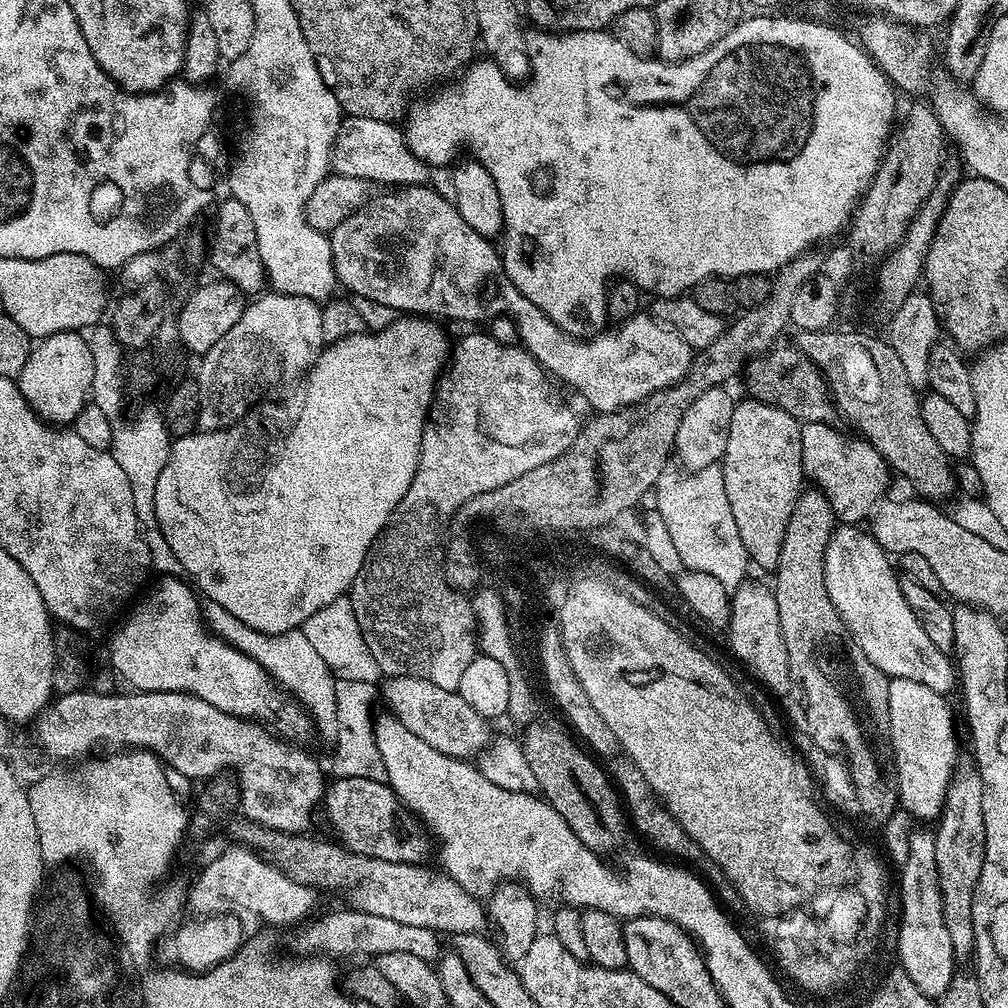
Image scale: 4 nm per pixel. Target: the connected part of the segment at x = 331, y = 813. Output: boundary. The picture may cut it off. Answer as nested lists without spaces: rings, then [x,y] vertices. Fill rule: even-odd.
[[[362,777],[333,779],[324,790],[323,812],[329,826],[336,831],[335,839],[356,855],[419,865],[420,856],[428,852],[429,833],[419,819],[405,809],[396,792],[384,780]]]

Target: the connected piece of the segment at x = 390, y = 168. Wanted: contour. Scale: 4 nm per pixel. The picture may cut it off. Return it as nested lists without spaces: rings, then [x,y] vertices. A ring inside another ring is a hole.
[[[344,116],[332,147],[331,171],[338,176],[369,181],[373,185],[407,186],[427,185],[430,168],[408,149],[404,133],[395,123],[378,118]]]

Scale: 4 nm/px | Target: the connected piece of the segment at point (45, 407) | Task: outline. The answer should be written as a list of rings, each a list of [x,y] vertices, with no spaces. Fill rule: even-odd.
[[[79,331],[54,333],[33,347],[18,380],[20,392],[41,420],[56,426],[71,425],[90,400],[94,382],[94,354],[90,354],[87,339]]]

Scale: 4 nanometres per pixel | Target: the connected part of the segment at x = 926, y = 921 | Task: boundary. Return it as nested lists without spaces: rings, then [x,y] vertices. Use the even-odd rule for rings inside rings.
[[[913,831],[909,838],[909,857],[899,869],[898,880],[898,927],[894,933],[896,952],[900,955],[899,967],[908,975],[910,982],[922,990],[930,999],[939,1001],[942,994],[946,994],[946,986],[950,986],[952,977],[957,975],[958,962],[952,954],[950,946],[950,932],[946,930],[946,918],[942,914],[942,890],[938,882],[938,866],[934,858],[936,837],[931,831]]]

